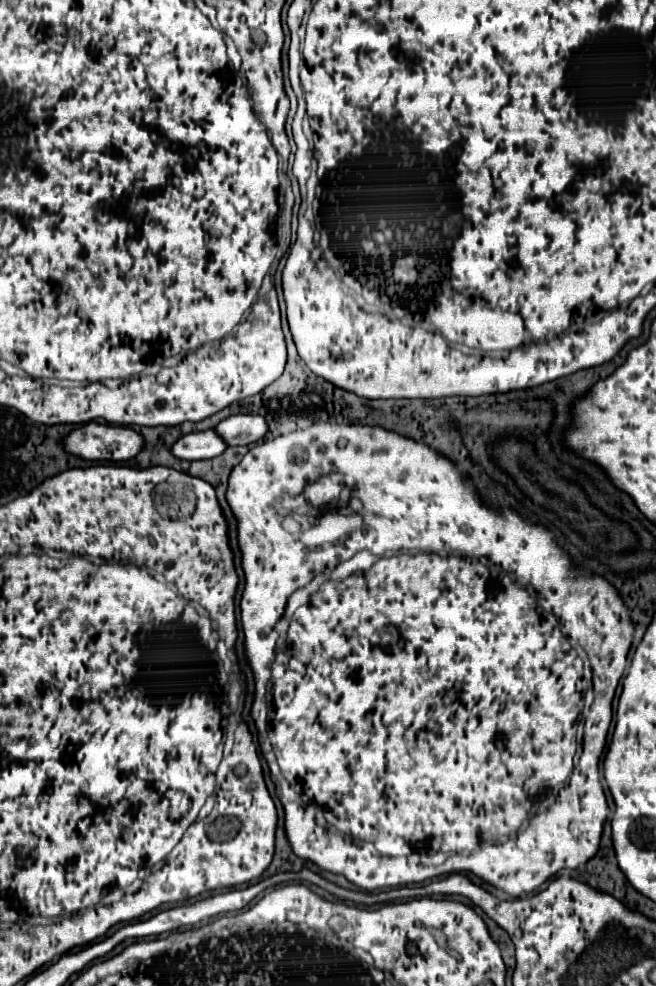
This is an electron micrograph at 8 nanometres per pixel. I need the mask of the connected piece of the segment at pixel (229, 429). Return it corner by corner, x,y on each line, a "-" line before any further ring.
258,414
228,416
214,428
214,432
226,442
226,446
246,446
260,440
266,430
266,420

